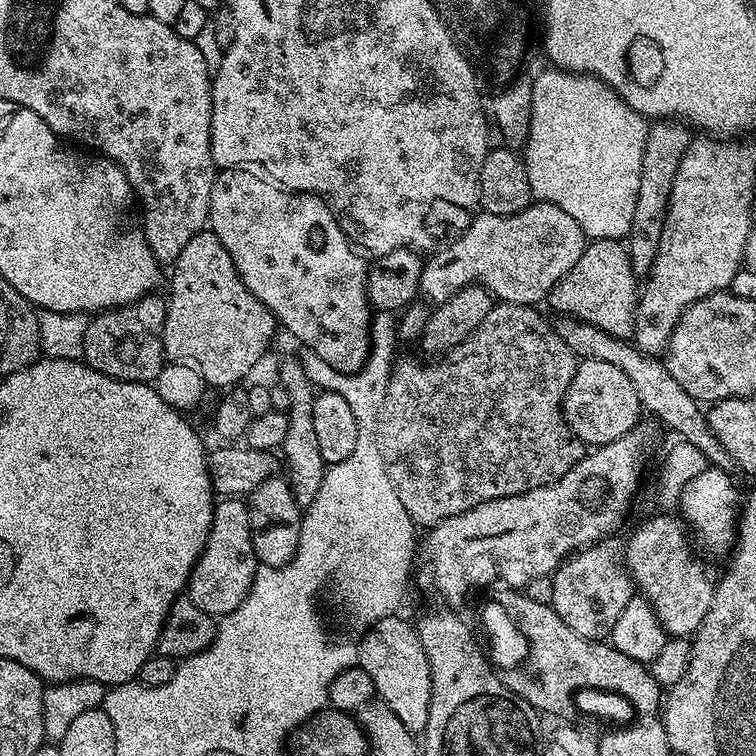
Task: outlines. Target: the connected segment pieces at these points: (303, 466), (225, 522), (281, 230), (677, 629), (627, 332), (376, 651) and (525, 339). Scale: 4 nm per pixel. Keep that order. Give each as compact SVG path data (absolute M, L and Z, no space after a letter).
M296 358L281 362L278 384L286 388L286 394L290 394L286 438L282 445L282 453L284 452L285 458L288 459L286 479L292 485L292 493L297 504L306 506L310 502L314 502L314 498L318 494L318 486L322 486L326 467L322 458L322 450L318 450L318 437L314 431L314 418L312 417L314 386L306 378L306 370Z
M240 498L221 499L212 509L210 534L206 538L202 554L196 559L196 565L192 568L186 599L194 602L198 610L206 610L206 614L211 616L219 618L230 614L238 610L238 606L242 606L254 582L257 567L247 503Z
M224 170L217 175L214 186L210 190L210 206L208 207L210 231L219 238L222 246L226 246L226 254L230 254L230 258L234 262L234 266L238 270L242 282L250 290L250 294L254 294L254 298L258 298L258 302L262 302L270 309L276 316L279 327L283 331L285 328L298 343L304 344L300 346L303 346L309 352L318 354L326 362L330 362L330 366L334 366L334 370L338 370L339 372L358 371L368 360L368 353L372 342L372 317L374 312L368 303L370 264L367 264L367 262L369 263L369 261L357 251L354 244L354 249L352 249L352 244L348 241L347 234L340 229L341 221L338 219L337 213L333 211L324 197L313 196L311 192L289 192L277 186L275 183L269 182L263 175L260 175L261 177L255 176L252 172L255 171Z
M652 516L640 528L634 529L628 545L622 548L622 563L628 569L633 585L655 608L658 622L669 637L692 638L710 610L717 585L707 566L692 556L688 549L689 533L685 525L673 516Z
M592 240L585 243L582 258L570 266L570 270L550 290L546 301L560 316L571 316L590 326L598 326L619 340L628 340L636 330L636 301L638 299L638 277L632 268L627 247L620 240Z
M393 614L382 618L369 628L360 640L359 667L370 674L376 687L376 696L402 718L406 728L417 734L423 733L428 722L430 694L432 693L432 674L426 650L422 650L420 635L411 623L403 620L403 615Z
M493 303L490 314L482 318L482 326L478 326L478 330L472 336L467 336L461 344L443 353L437 359L440 360L437 364L432 364L427 368L420 360L400 358L395 361L392 375L388 377L386 402L382 402L378 422L380 449L382 458L386 462L386 474L390 474L390 482L394 482L394 490L398 490L398 498L402 498L402 506L406 506L406 514L410 514L410 518L418 526L431 526L451 516L462 514L482 502L490 502L507 496L520 496L526 490L552 484L558 478L562 478L583 458L586 451L585 445L581 444L579 438L568 429L562 411L564 395L576 373L578 357L570 350L570 346L566 346L566 342L562 342L562 338L558 338L556 329L550 320L548 324L547 318L536 311L540 310L527 304Z

